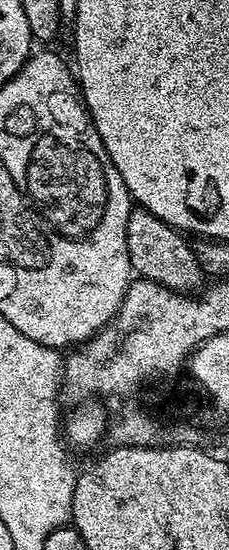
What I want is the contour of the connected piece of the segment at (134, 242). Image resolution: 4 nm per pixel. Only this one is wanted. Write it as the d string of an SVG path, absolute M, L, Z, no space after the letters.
M138 206L132 207L127 227L127 245L131 271L136 277L152 280L174 292L194 293L205 284L203 267L197 262L194 247L187 244L188 237L173 226L161 222L149 210Z

